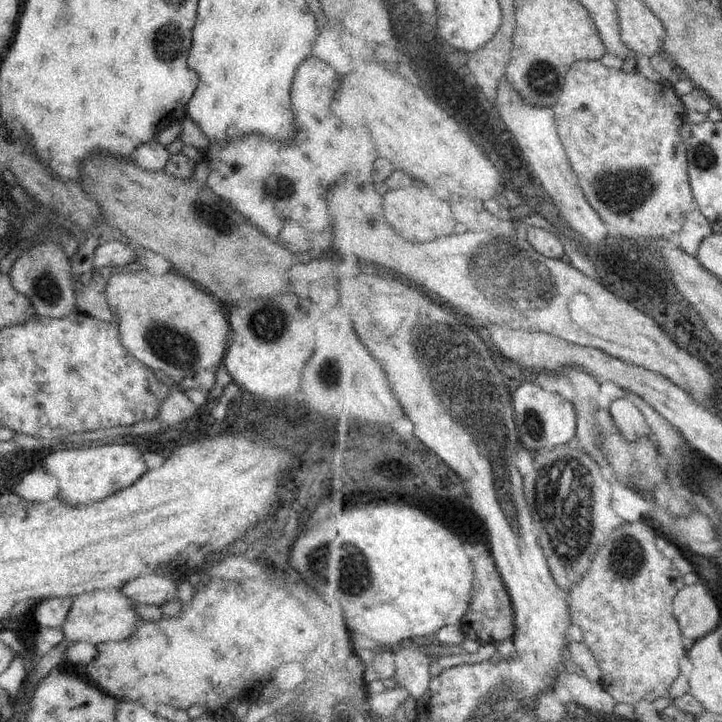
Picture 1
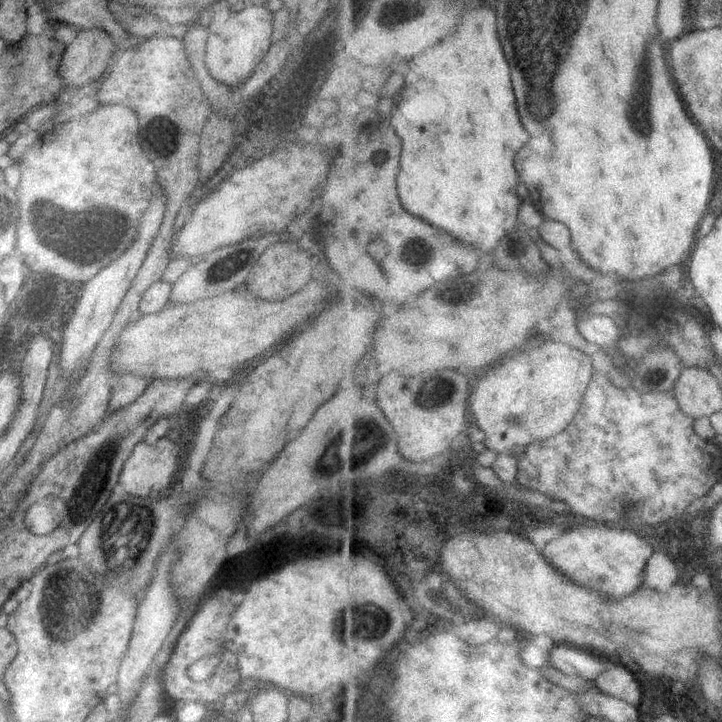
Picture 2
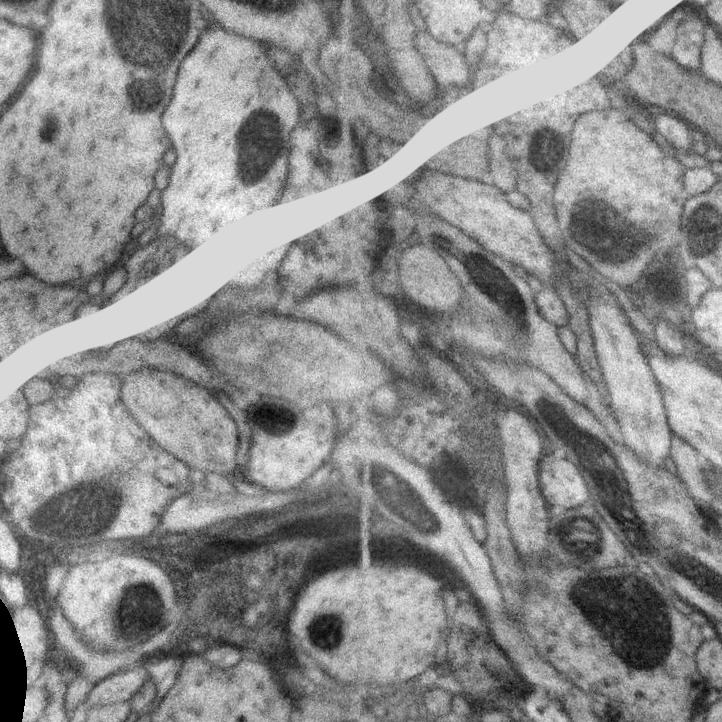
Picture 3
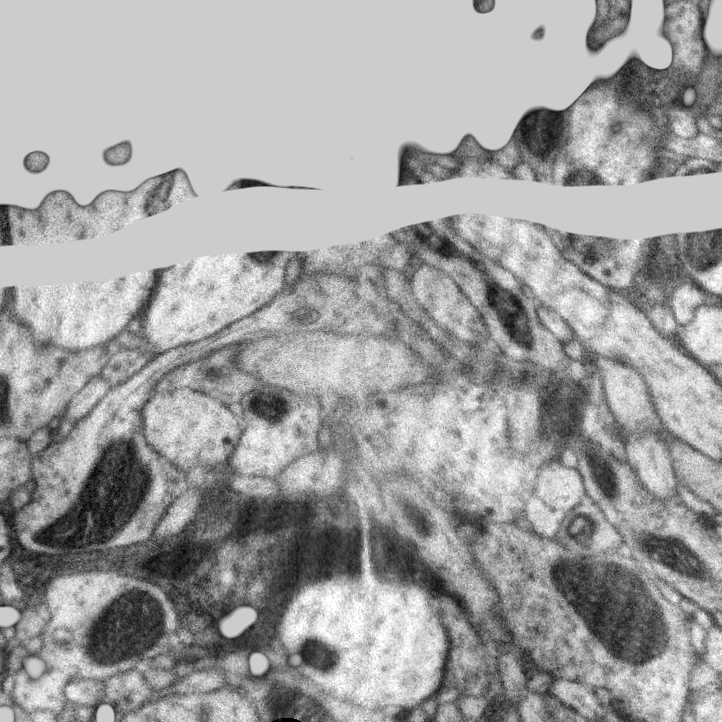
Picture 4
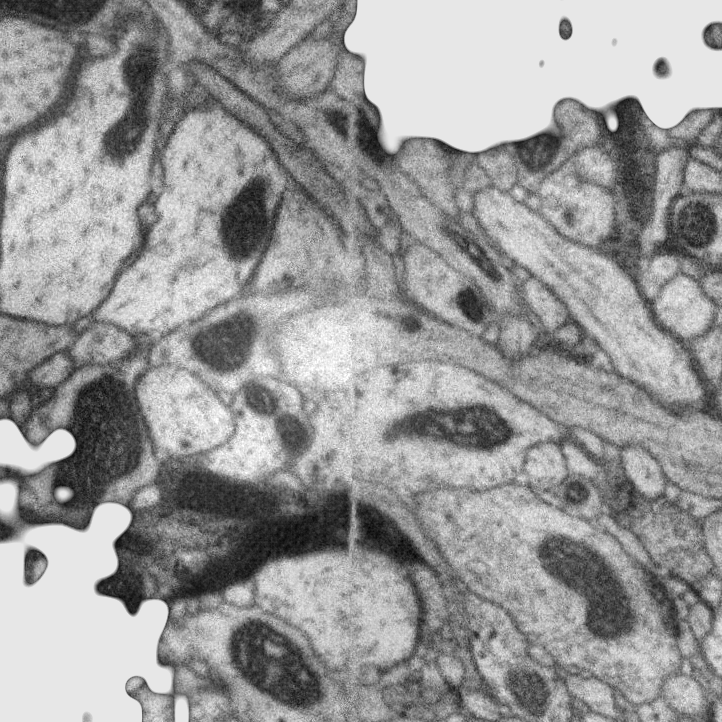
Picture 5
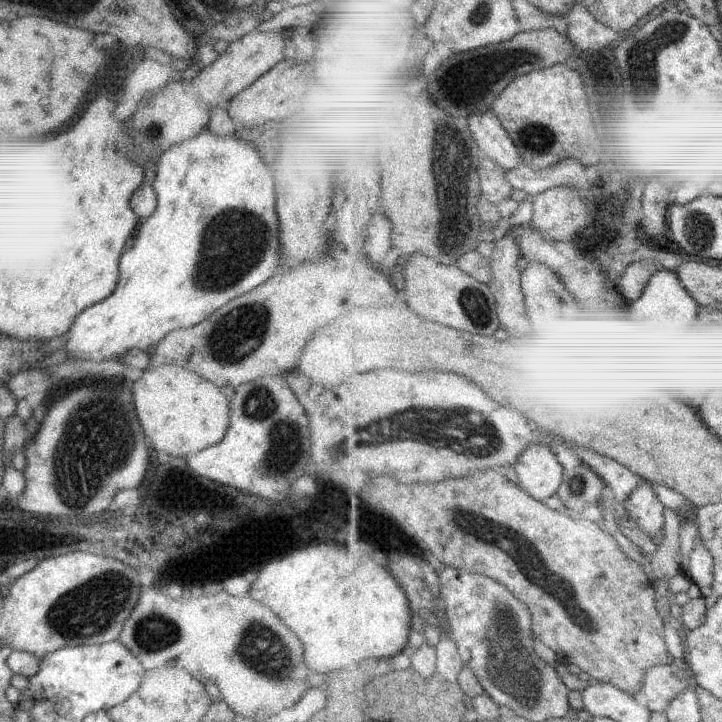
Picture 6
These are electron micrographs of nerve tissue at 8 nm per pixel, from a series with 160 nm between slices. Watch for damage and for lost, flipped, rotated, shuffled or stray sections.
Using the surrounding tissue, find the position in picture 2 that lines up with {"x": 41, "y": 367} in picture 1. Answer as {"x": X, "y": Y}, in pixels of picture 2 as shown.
{"x": 651, "y": 441}

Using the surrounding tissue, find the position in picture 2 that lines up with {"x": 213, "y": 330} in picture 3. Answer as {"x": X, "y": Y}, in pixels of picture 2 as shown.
{"x": 499, "y": 313}

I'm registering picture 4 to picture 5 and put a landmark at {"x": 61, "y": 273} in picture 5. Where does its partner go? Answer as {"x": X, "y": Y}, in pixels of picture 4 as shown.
{"x": 71, "y": 308}

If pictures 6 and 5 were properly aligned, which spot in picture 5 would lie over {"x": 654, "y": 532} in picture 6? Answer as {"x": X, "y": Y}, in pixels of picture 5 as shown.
{"x": 654, "y": 532}

